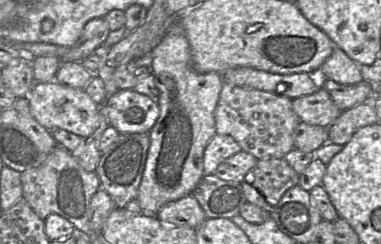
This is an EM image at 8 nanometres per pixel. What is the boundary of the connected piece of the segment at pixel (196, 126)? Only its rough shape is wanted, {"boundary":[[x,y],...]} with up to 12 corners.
{"boundary":[[177,21],[151,51],[160,114],[137,195],[144,216],[204,176],[224,85],[193,69]]}

